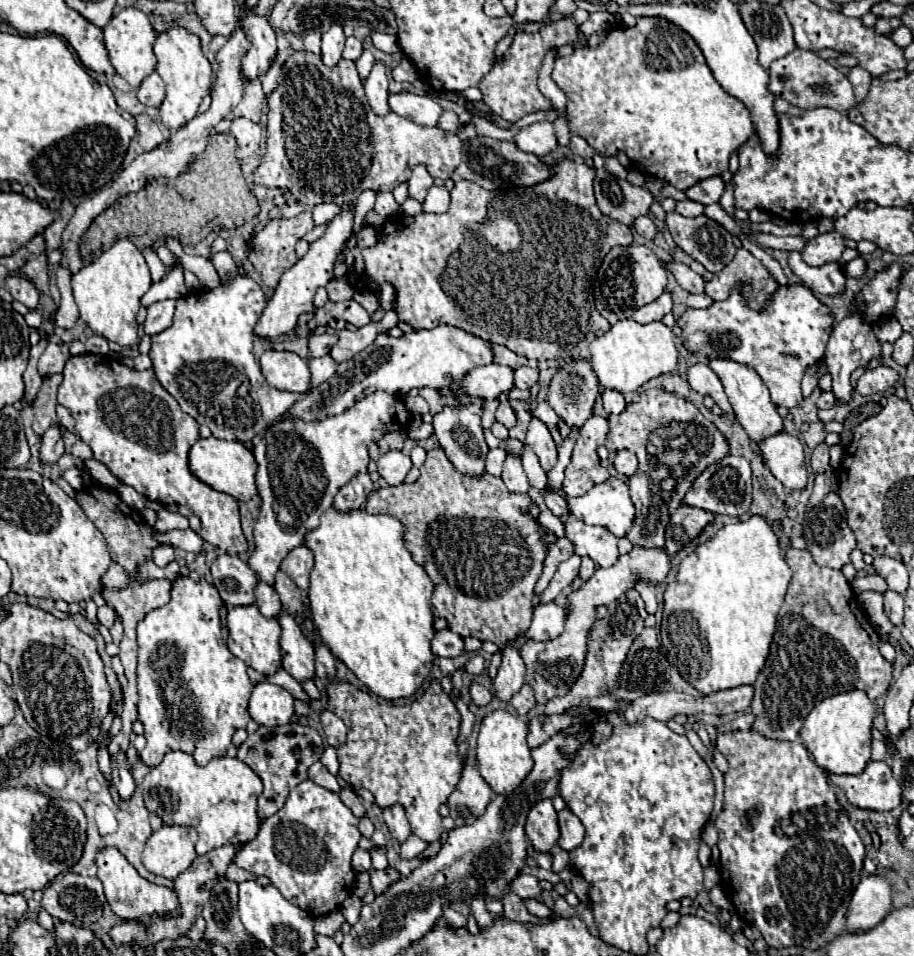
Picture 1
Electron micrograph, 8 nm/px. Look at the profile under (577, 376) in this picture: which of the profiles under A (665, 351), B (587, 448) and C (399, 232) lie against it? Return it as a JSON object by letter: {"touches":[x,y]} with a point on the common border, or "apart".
{"A":{"touches":[594,371]},"B":{"touches":[586,420]},"C":{"touches":[578,358]}}

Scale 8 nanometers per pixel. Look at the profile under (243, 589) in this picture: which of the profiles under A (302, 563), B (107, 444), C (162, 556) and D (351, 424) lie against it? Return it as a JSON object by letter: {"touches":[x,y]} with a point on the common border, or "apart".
{"A":"apart","B":{"touches":[229,553]},"C":"apart","D":{"touches":[253,570]}}

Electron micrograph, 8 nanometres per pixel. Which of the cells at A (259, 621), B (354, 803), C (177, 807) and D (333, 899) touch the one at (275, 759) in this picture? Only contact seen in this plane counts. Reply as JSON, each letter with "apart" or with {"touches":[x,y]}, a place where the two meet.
{"A":"apart","B":"apart","C":{"touches":[261,782]},"D":{"touches":[286,799]}}

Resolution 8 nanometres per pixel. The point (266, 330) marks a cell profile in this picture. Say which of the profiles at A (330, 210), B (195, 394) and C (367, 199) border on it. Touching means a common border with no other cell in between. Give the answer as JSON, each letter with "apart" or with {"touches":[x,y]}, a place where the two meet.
{"A":{"touches":[335,215]},"B":{"touches":[258,319]},"C":{"touches":[353,216]}}

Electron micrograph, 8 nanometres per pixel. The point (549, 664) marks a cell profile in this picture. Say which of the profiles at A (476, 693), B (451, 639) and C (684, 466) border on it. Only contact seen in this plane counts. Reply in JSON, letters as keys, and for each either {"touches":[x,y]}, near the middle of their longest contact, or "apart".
{"A":"apart","B":"apart","C":{"touches":[648,546]}}

